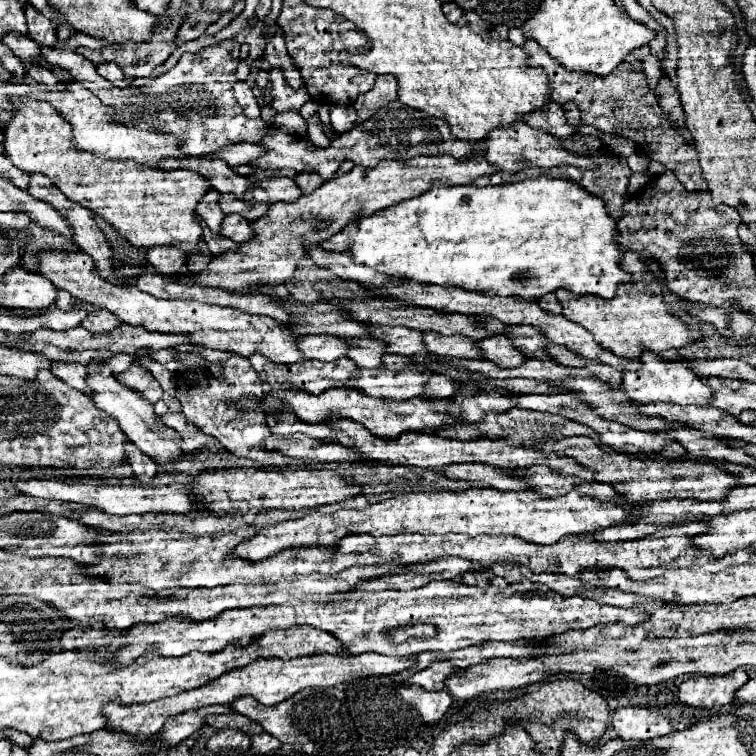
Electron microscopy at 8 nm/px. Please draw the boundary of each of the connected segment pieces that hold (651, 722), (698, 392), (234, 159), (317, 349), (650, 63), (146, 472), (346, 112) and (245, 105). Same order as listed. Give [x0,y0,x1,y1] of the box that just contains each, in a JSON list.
[[612,707,672,739],[622,353,712,405],[206,143,264,167],[296,335,348,361],[640,55,662,91],[124,441,158,485],[330,105,356,133],[234,81,260,119]]

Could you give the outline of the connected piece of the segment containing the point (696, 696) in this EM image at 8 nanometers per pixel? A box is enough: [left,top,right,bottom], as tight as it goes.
[678,669,748,709]

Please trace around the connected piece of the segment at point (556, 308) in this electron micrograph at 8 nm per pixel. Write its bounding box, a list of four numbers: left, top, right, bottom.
[538,293,562,315]

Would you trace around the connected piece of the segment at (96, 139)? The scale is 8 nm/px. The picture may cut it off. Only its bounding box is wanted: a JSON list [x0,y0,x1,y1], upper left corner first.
[32,83,184,167]

